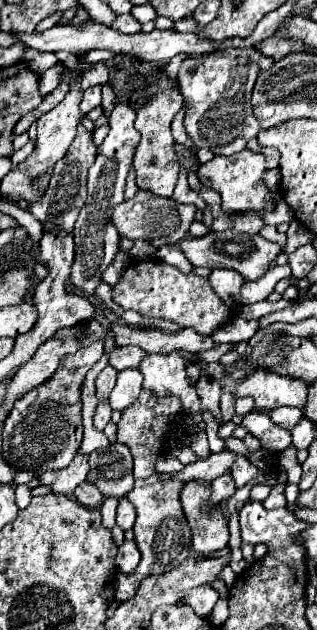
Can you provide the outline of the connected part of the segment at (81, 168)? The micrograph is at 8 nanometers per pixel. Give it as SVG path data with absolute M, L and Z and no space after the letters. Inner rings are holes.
M79 125L77 129L77 137L73 139L73 143L69 145L65 157L53 167L53 177L49 183L47 193L43 195L43 199L39 203L35 203L33 207L25 207L29 213L33 213L41 225L43 231L73 231L73 223L77 221L77 215L81 211L81 207L85 205L85 195L87 195L87 171L93 165L97 155L97 147L93 143L93 133L87 131L83 125Z

